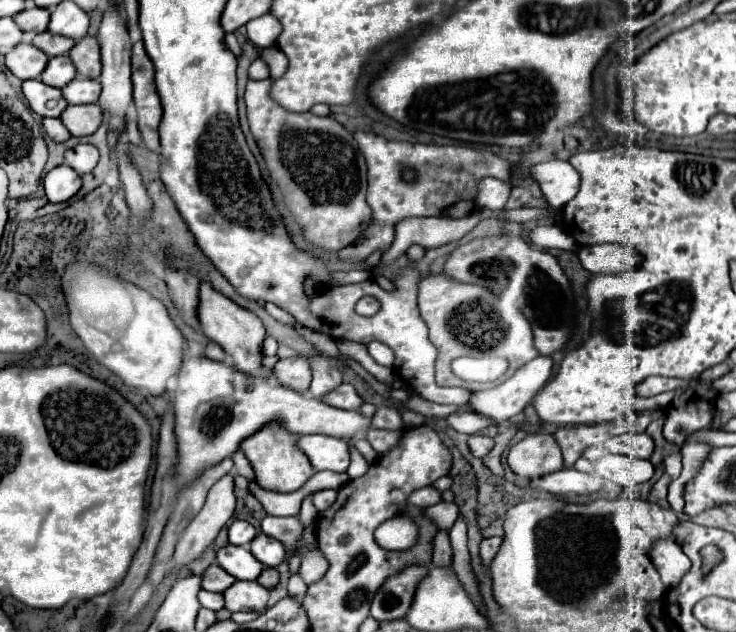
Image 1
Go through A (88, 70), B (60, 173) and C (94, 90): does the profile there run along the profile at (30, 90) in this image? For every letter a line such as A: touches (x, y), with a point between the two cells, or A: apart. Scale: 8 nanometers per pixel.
A: apart
B: apart
C: touches (63, 97)

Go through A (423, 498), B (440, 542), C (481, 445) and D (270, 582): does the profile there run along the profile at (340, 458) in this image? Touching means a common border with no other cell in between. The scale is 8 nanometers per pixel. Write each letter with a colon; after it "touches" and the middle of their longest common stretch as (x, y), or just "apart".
A: apart
B: apart
C: apart
D: apart

